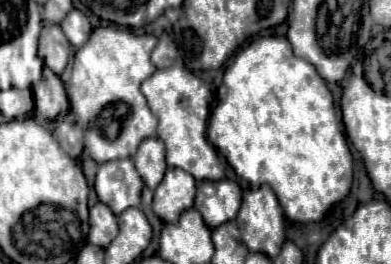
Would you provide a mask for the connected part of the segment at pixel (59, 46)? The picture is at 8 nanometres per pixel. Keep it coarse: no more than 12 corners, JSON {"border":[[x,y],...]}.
{"border":[[45,25],[37,55],[57,75],[69,59],[59,25]]}

